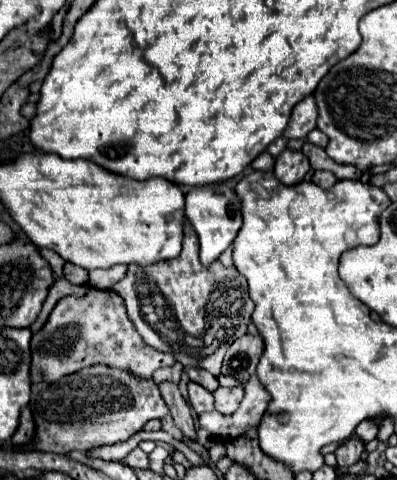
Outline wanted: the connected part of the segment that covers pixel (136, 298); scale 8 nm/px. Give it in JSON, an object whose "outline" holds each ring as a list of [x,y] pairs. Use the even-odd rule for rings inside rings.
{"outline":[[[188,222],[184,224],[184,242],[178,258],[156,262],[146,270],[138,270],[140,284],[134,268],[130,268],[128,274],[112,286],[112,290],[120,292],[128,308],[128,316],[144,342],[160,352],[174,354],[174,358],[184,366],[204,368],[210,374],[220,376],[222,358],[230,342],[246,334],[246,326],[254,312],[254,302],[248,296],[244,276],[240,276],[234,266],[222,266],[220,260],[212,262],[210,268],[204,268],[198,260],[198,240],[194,228]],[[152,308],[160,314],[160,322],[152,322]]]}

